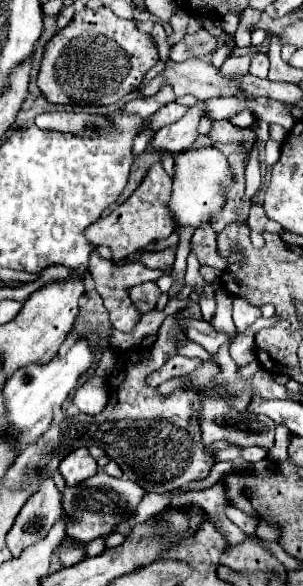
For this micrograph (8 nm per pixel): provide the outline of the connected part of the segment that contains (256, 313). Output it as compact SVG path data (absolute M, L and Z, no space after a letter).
M234 297L232 306L232 318L238 332L246 332L246 328L250 324L254 324L254 320L258 320L262 316L260 314L260 308L254 306L254 304L250 304L246 298Z

